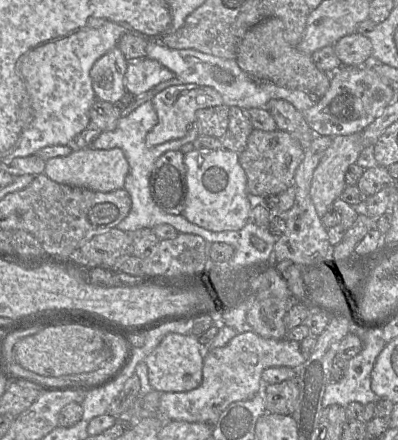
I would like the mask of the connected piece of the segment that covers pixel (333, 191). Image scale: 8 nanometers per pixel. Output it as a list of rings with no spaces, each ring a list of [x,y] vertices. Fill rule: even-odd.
[[[362,133],[335,136],[332,144],[314,171],[310,196],[316,212],[322,218],[333,209],[333,203],[345,189],[345,174],[357,162],[363,150]]]

